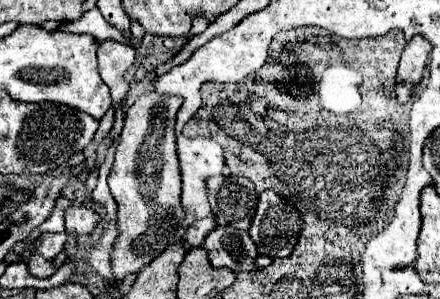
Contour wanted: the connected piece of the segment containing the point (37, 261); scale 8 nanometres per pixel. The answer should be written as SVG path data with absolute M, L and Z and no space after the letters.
M31 254L27 266L29 266L29 272L31 272L35 278L49 278L49 276L53 276L53 272L55 272L53 260L45 260L45 258L39 256L39 254Z

